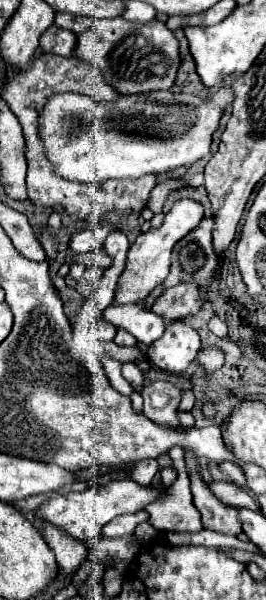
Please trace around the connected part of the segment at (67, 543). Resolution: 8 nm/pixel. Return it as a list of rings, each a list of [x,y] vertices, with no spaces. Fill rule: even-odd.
[[[44,523],[42,537],[54,549],[56,561],[60,565],[60,573],[76,571],[80,567],[80,563],[88,555],[88,547],[86,545],[78,543],[76,539],[70,539],[68,535],[62,535],[62,531],[58,531],[58,527],[50,527],[50,525]]]

